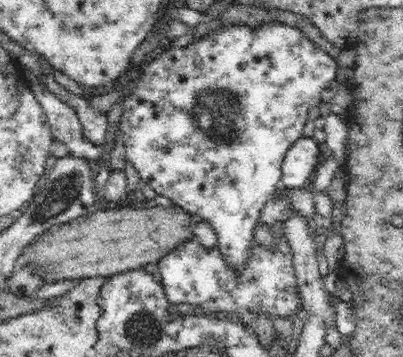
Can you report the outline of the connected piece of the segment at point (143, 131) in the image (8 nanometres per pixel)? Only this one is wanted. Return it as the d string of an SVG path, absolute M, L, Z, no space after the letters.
M266 24L260 28L250 26L230 26L222 28L214 34L214 44L208 50L200 50L200 40L188 44L186 48L174 48L166 46L156 56L148 58L146 74L140 78L138 90L126 98L122 106L122 120L120 120L120 138L126 150L126 158L132 162L132 166L140 172L142 184L152 186L158 196L168 196L176 206L186 210L190 216L198 216L198 220L206 220L212 224L216 236L218 236L218 250L224 256L228 268L234 268L234 272L242 270L246 262L250 260L252 246L254 246L254 228L260 222L262 210L274 196L274 192L282 186L282 164L288 154L288 150L304 138L304 126L308 122L308 110L312 106L320 106L322 92L326 86L334 80L338 72L338 60L334 60L322 46L314 44L312 40L306 40L300 30L284 26L284 24Z

